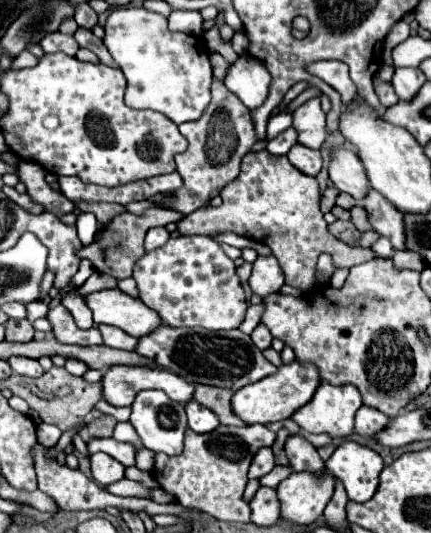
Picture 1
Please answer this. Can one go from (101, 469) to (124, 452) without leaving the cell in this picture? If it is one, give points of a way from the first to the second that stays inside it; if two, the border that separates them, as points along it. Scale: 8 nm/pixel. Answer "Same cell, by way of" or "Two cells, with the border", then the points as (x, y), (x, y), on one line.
Two cells, with the border (91, 454), (104, 452), (105, 454), (110, 455), (110, 457), (116, 459), (116, 461), (122, 463), (122, 465), (125, 465), (127, 468)

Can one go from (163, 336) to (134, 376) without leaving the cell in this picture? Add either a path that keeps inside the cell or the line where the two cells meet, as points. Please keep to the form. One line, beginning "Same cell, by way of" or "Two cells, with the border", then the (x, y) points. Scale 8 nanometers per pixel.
Two cells, with the border (155, 366), (169, 369), (172, 373), (185, 377), (190, 383), (195, 384)

